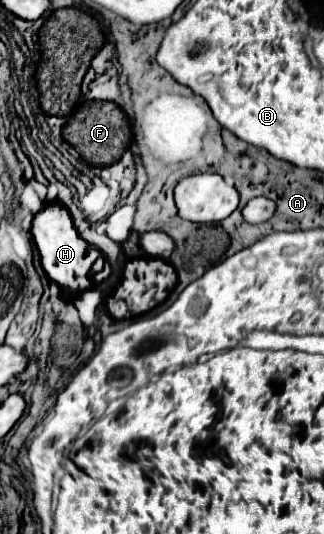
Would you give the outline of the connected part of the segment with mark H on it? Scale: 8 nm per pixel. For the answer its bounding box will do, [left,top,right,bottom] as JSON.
[31,200,109,296]

